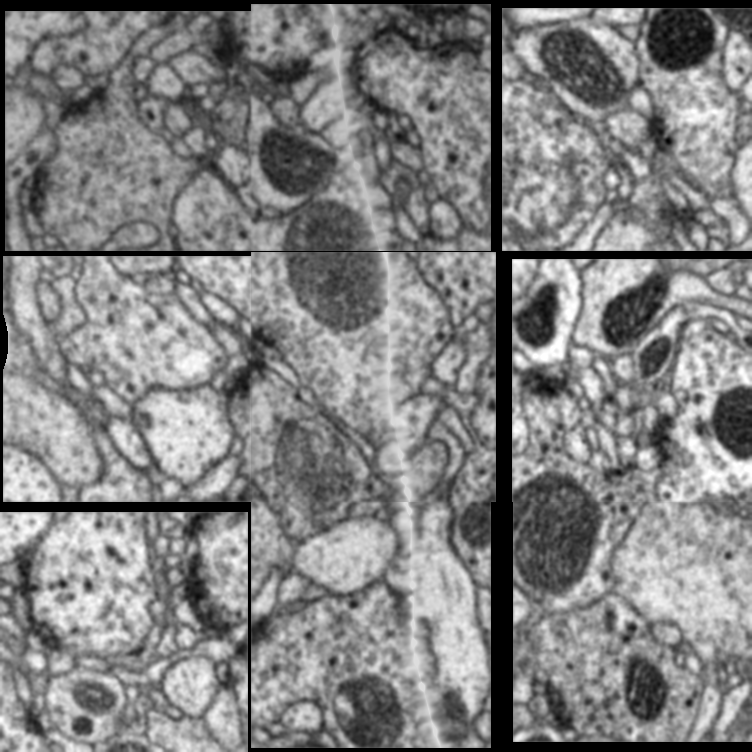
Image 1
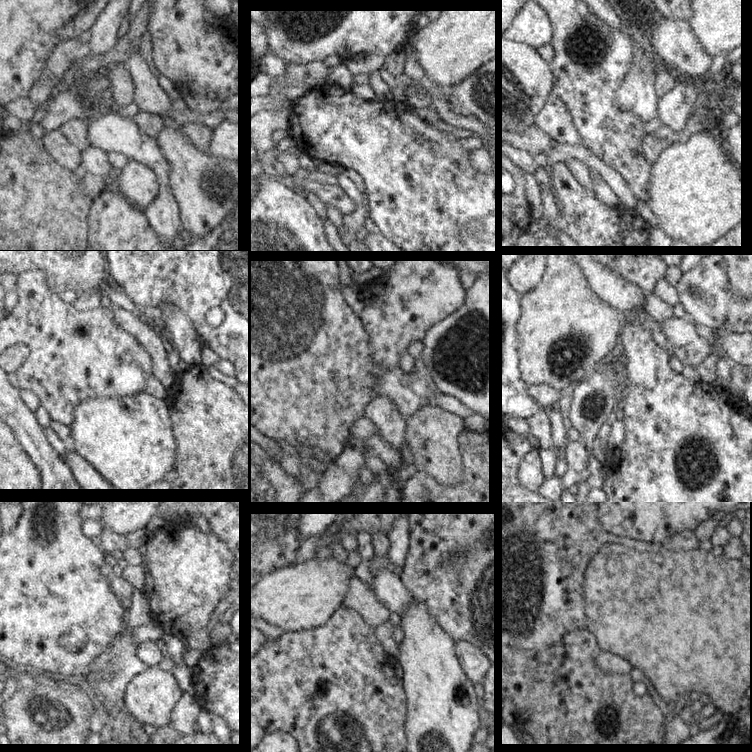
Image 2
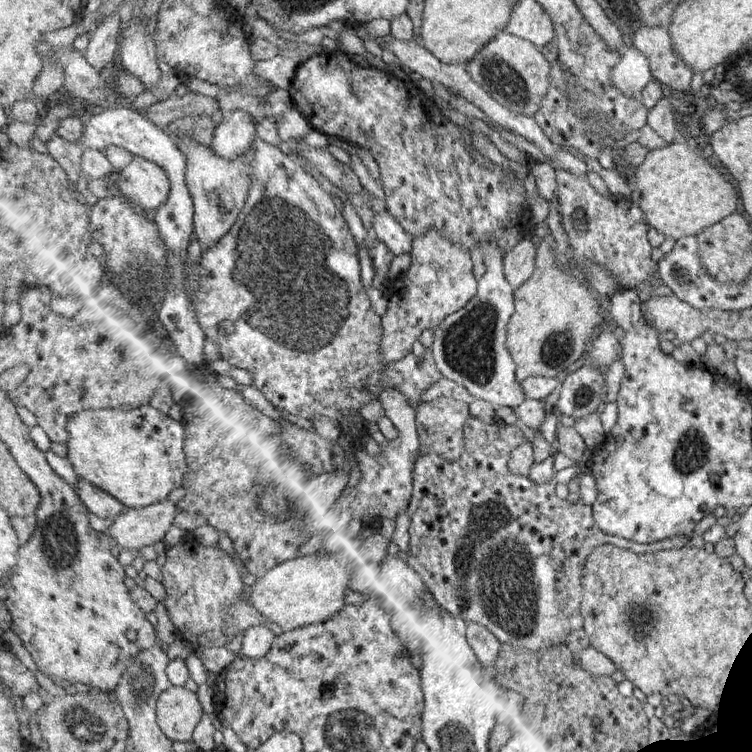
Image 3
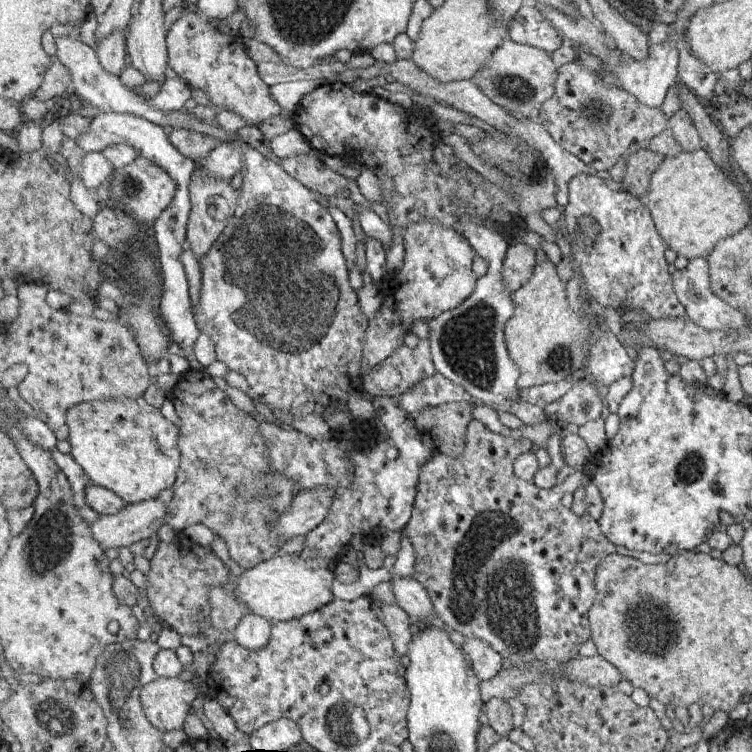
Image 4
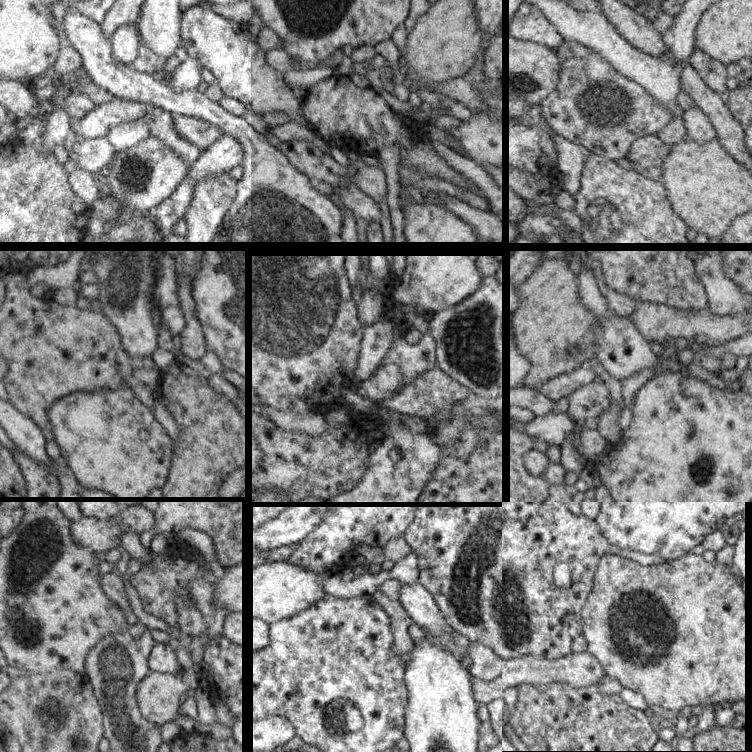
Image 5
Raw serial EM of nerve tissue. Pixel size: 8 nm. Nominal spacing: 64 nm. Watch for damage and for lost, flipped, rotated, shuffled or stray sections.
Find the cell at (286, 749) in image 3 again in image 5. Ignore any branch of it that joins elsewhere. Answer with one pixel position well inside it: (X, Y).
(268, 734)

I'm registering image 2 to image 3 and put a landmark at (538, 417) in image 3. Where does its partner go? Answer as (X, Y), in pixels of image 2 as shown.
(544, 428)

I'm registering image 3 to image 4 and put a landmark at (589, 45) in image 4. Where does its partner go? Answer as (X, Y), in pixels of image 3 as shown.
(575, 41)

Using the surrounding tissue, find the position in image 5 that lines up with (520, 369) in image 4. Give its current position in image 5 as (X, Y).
(535, 360)

